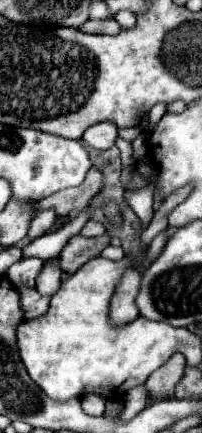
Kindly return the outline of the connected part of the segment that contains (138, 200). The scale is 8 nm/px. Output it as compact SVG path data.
M145 186L141 190L135 190L135 192L125 192L124 200L127 200L127 204L131 207L131 210L139 216L141 220L141 226L143 229L147 228L149 222L153 220L153 198L151 198L151 188Z

